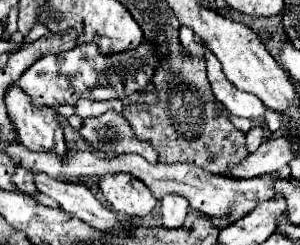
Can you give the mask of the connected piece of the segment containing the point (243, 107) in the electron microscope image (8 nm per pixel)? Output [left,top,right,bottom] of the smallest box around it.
[194,36,266,118]

